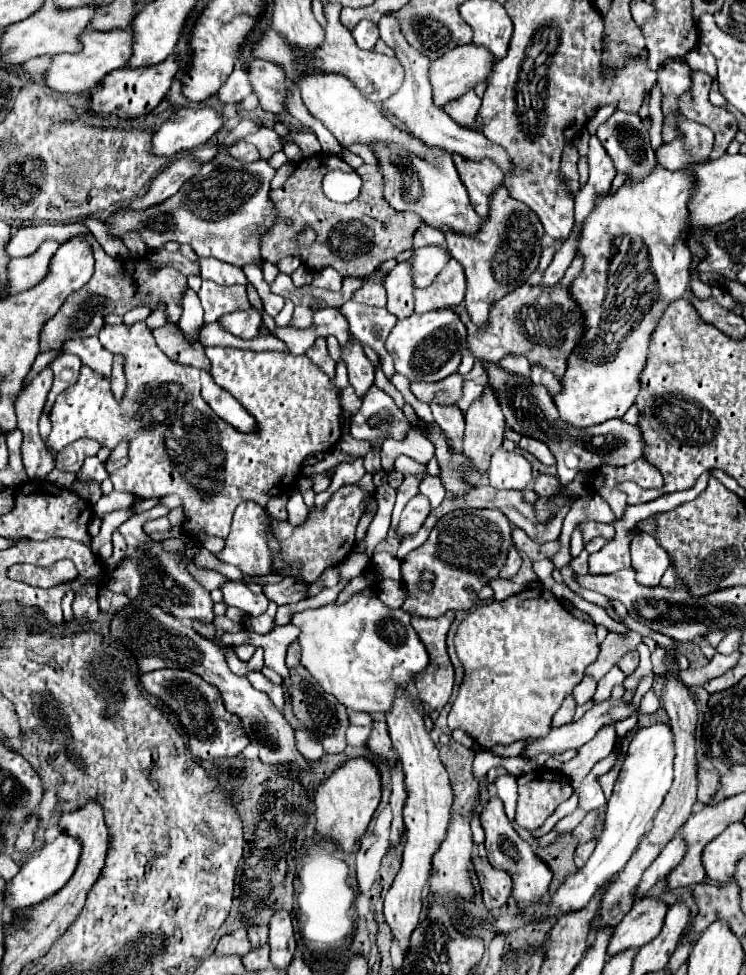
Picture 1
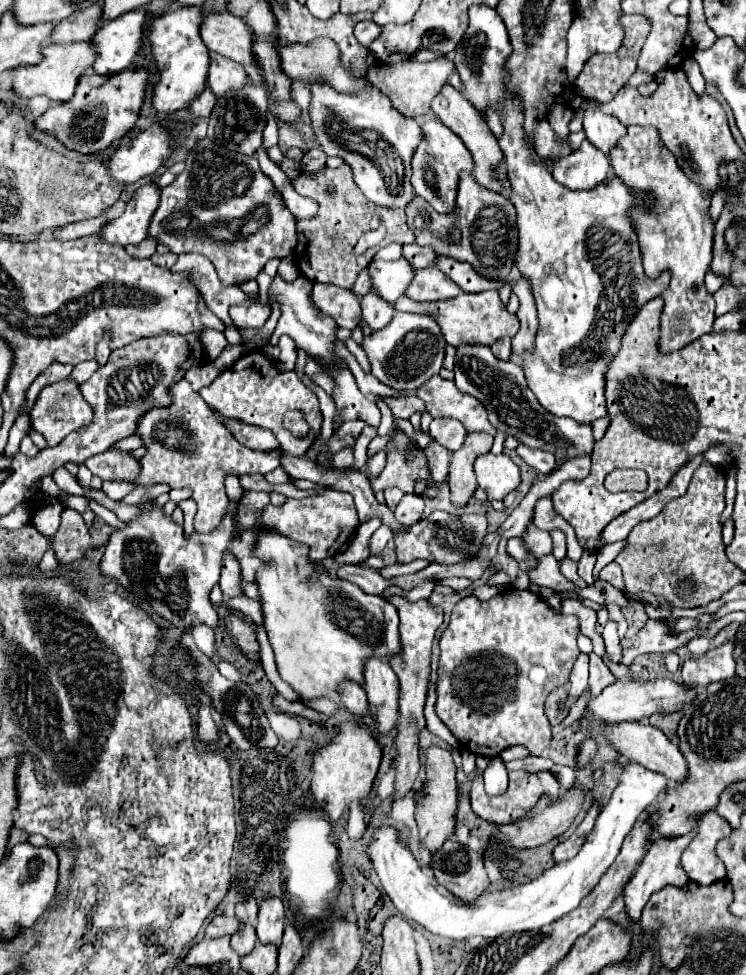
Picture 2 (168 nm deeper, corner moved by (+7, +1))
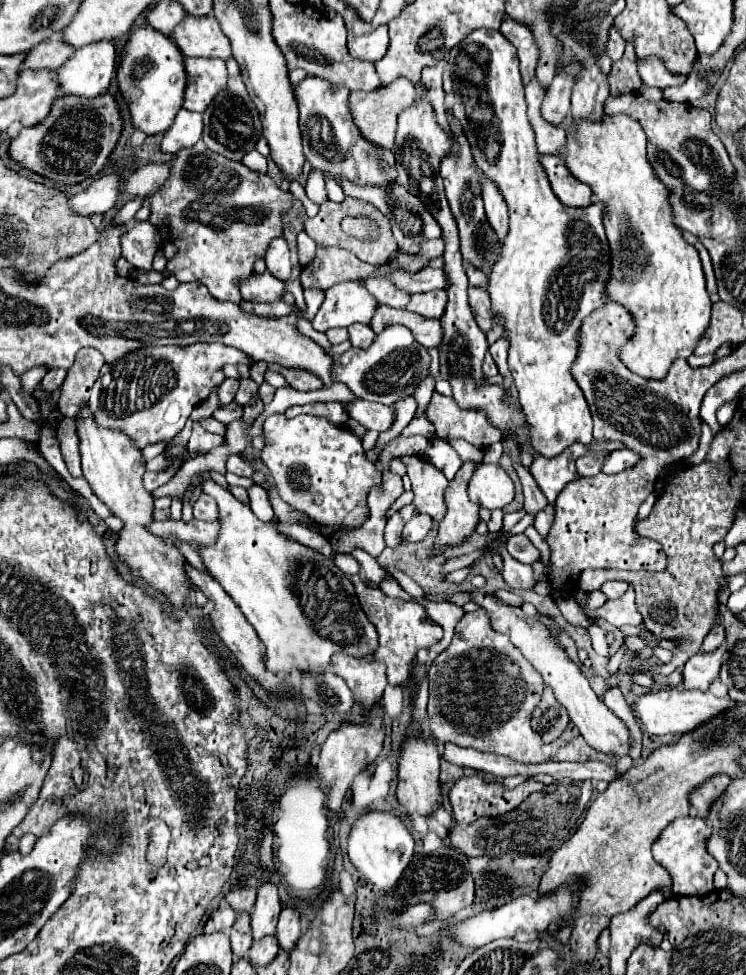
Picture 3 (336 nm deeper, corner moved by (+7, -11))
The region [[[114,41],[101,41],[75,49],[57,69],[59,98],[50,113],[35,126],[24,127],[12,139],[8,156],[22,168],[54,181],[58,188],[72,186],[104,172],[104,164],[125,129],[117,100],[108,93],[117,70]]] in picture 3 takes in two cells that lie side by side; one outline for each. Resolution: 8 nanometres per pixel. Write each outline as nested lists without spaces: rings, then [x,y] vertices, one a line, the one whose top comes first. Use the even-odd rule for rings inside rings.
[[[101,41],[87,44],[75,49],[73,55],[57,69],[58,91],[65,96],[78,96],[79,98],[89,98],[107,93],[110,82],[117,70],[116,49],[114,41]]]
[[[110,93],[89,98],[59,95],[50,113],[35,126],[24,127],[12,139],[8,156],[22,168],[54,181],[58,188],[72,186],[104,172],[104,164],[125,129],[117,100]]]

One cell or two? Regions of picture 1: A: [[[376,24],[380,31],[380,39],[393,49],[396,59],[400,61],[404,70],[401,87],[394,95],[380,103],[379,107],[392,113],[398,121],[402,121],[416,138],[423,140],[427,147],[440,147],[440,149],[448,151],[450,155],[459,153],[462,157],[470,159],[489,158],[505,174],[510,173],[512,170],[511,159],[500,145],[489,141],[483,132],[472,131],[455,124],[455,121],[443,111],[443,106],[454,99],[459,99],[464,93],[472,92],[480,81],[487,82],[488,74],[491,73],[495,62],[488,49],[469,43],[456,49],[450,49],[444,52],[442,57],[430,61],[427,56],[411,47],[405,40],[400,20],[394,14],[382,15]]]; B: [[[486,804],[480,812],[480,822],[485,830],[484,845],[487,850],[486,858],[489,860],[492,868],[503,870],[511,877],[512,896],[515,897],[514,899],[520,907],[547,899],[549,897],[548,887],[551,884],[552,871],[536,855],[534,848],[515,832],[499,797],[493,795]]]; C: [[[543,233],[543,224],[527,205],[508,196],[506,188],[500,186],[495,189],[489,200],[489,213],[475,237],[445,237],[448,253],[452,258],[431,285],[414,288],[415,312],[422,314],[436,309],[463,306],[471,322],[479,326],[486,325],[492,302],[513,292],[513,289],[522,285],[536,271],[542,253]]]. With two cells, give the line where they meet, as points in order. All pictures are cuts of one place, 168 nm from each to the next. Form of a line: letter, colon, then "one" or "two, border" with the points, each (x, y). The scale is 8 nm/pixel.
A: two, border (430, 61), (427, 64), (427, 80), (431, 87), (431, 100), (437, 107), (442, 108)
B: one
C: two, border (452, 258), (462, 267), (465, 280), (463, 305)

